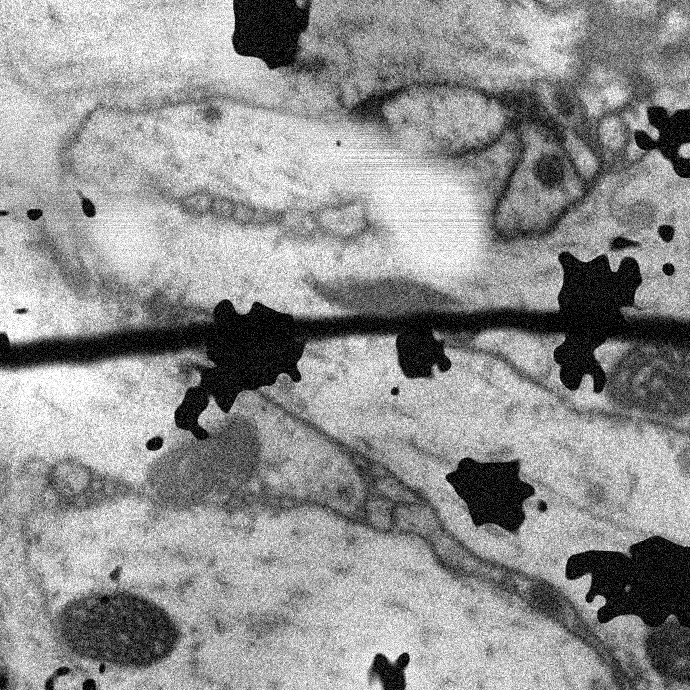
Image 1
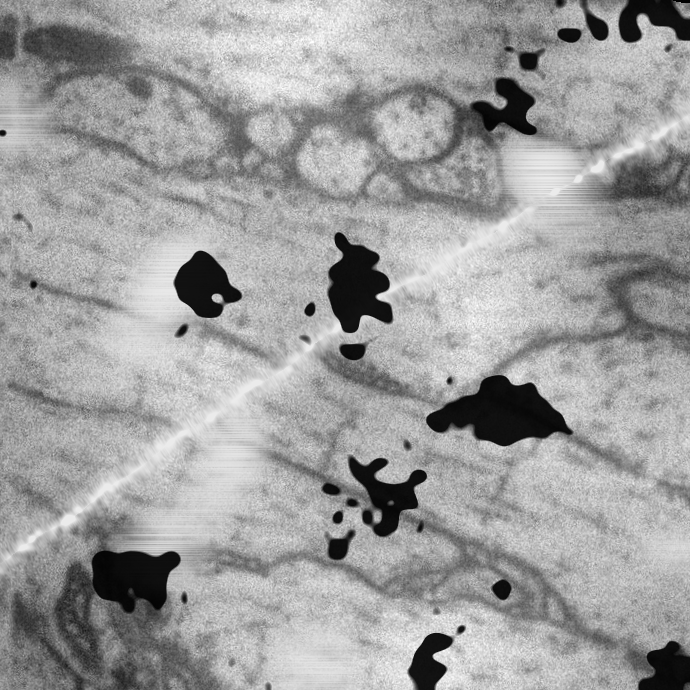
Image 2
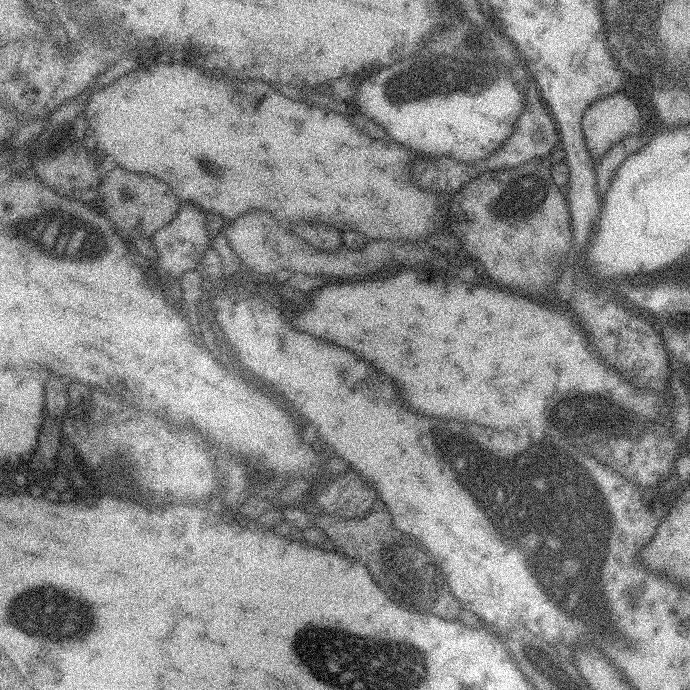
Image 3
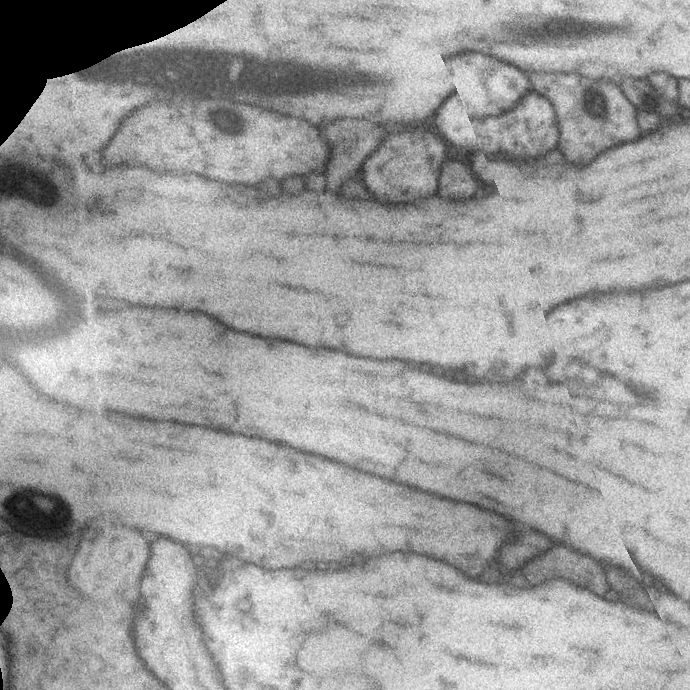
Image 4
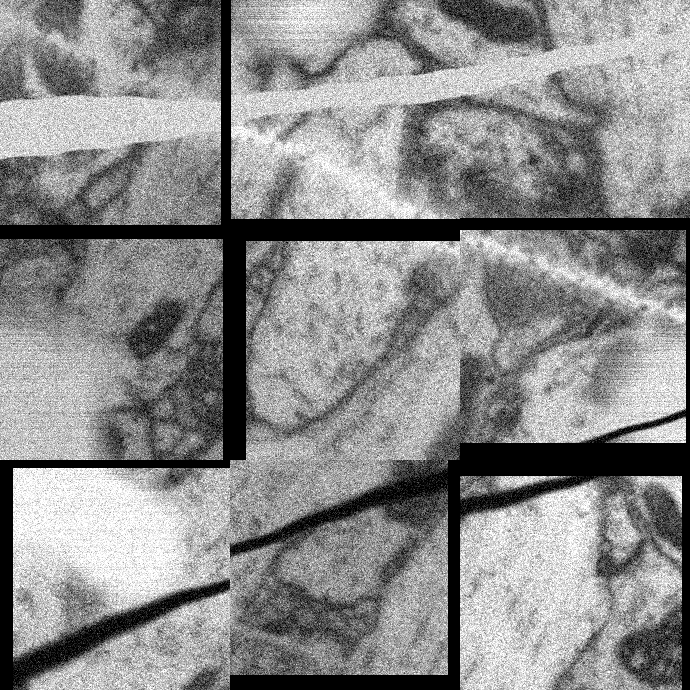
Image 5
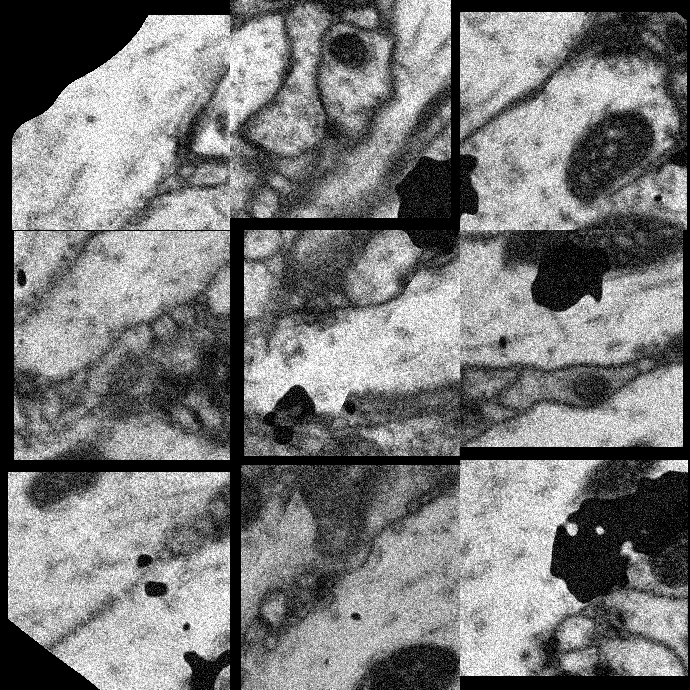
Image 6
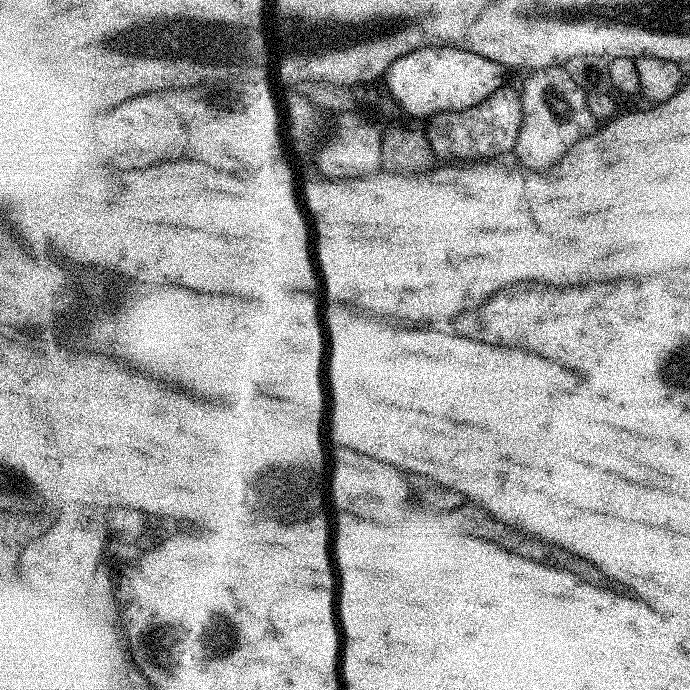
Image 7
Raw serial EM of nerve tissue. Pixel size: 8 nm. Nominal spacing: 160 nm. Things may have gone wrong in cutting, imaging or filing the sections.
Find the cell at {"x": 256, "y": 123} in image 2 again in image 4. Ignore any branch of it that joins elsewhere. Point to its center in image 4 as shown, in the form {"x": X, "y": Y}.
{"x": 353, "y": 140}

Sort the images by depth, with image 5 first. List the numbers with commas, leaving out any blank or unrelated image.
5, 3, 6, 1, 7, 4, 2

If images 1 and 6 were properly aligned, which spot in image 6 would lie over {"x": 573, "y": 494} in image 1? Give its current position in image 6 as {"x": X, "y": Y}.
{"x": 624, "y": 253}

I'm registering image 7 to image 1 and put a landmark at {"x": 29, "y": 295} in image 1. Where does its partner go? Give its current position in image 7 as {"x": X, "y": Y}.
{"x": 65, "y": 283}

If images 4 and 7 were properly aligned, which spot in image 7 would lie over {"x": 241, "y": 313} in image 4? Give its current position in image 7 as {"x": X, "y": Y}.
{"x": 206, "y": 291}

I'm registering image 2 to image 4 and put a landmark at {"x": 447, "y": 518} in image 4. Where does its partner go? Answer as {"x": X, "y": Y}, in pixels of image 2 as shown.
{"x": 355, "y": 517}

